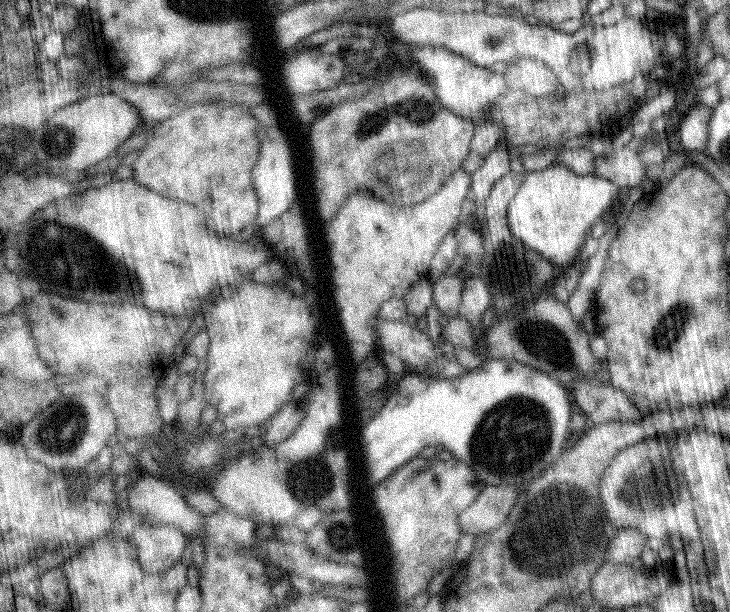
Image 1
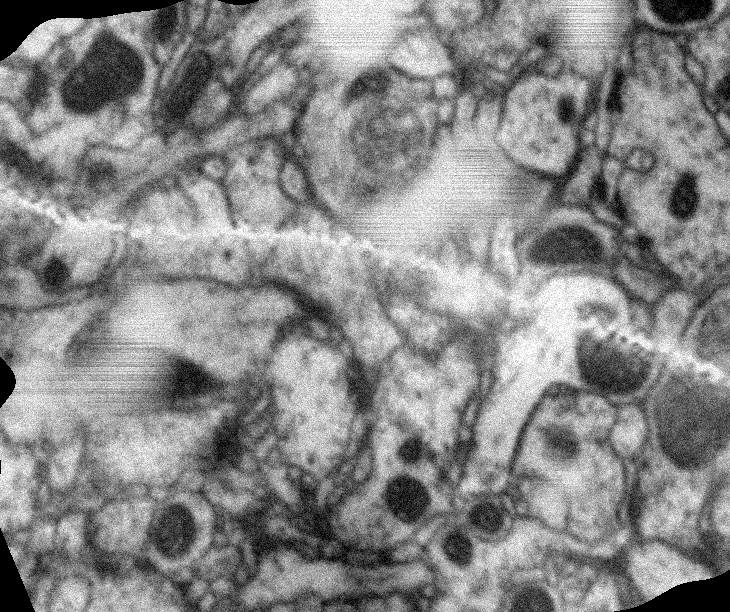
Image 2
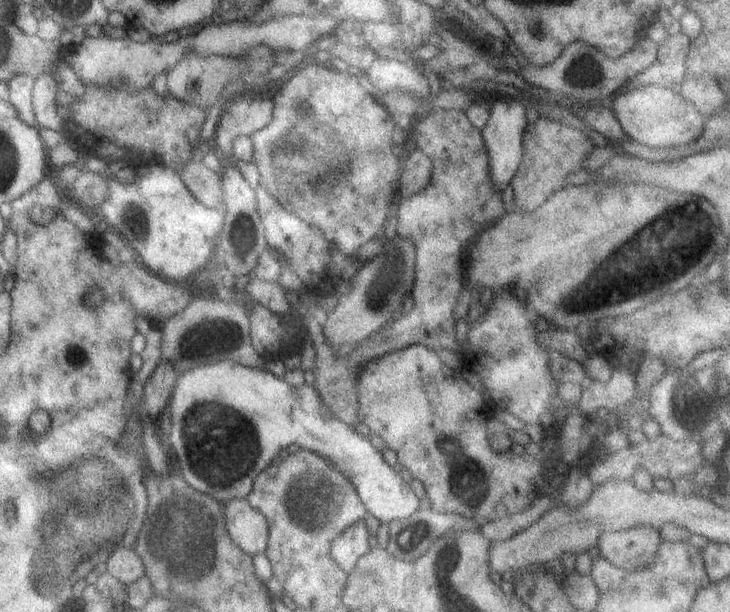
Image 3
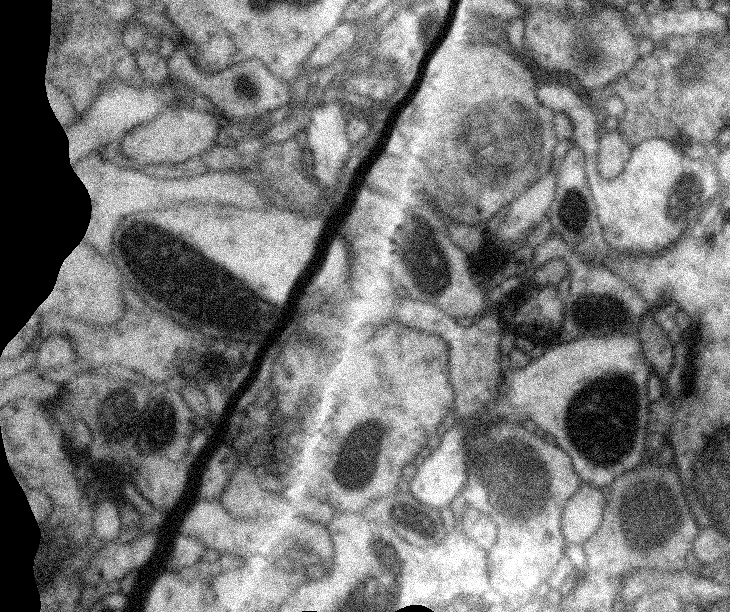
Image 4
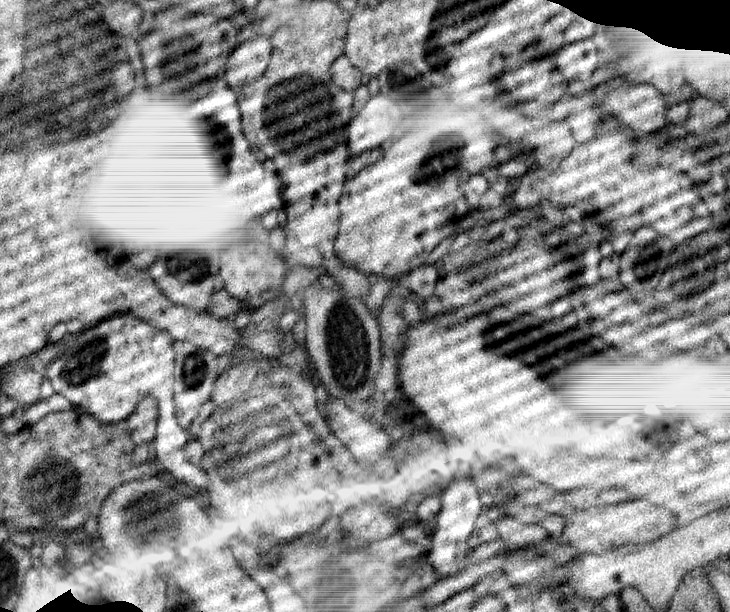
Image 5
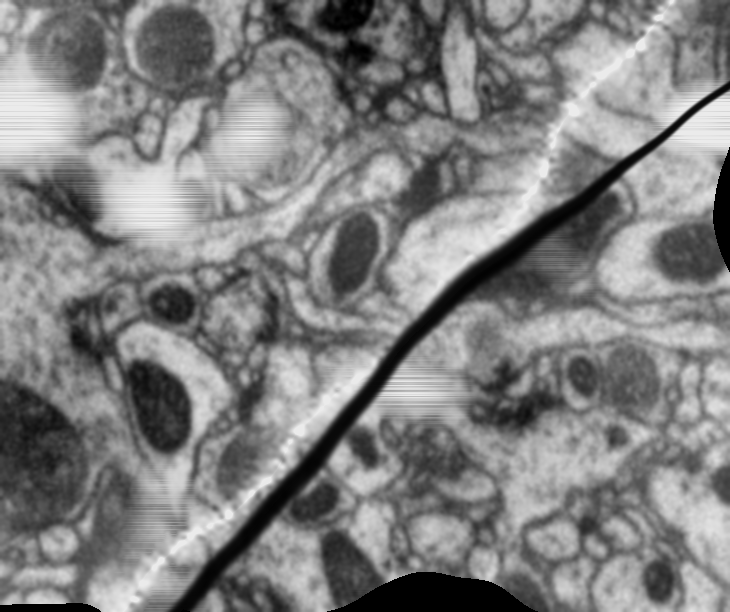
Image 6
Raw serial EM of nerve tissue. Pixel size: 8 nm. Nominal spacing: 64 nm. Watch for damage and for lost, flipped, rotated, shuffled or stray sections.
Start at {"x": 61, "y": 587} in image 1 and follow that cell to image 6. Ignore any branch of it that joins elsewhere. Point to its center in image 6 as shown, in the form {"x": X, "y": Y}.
{"x": 620, "y": 534}

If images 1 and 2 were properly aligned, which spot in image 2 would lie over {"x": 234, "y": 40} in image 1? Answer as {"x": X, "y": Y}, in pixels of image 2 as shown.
{"x": 134, "y": 120}

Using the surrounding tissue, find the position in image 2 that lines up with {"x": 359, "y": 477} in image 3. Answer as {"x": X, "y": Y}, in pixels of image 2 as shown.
{"x": 506, "y": 443}

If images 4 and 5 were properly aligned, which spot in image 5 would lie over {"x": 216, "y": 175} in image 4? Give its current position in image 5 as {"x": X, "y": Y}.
{"x": 575, "y": 486}

